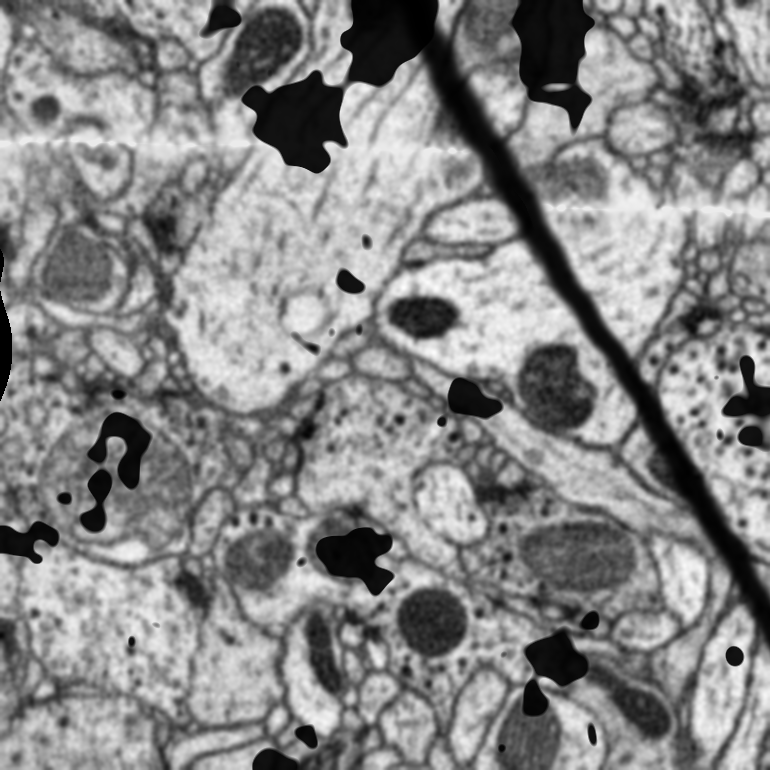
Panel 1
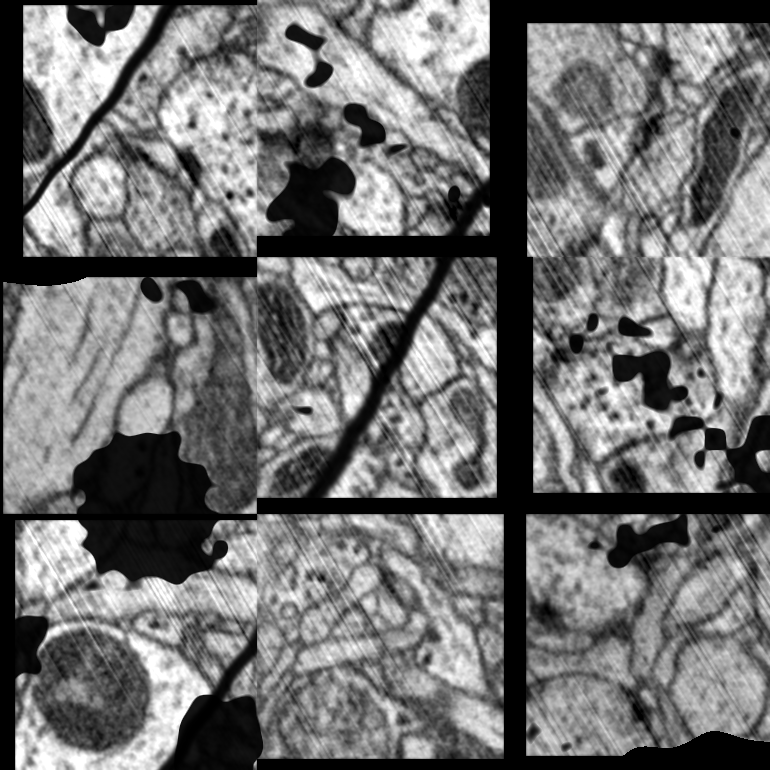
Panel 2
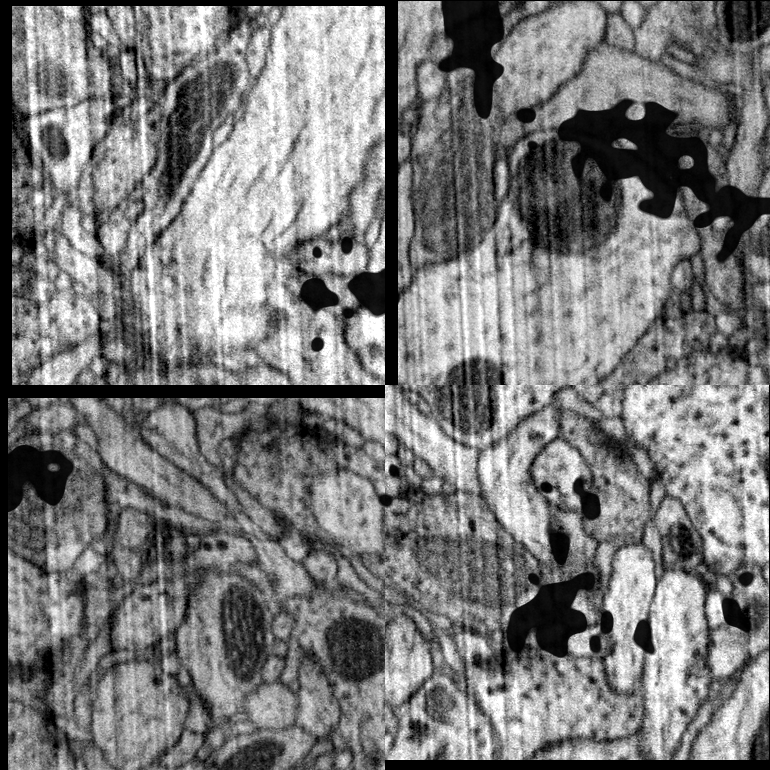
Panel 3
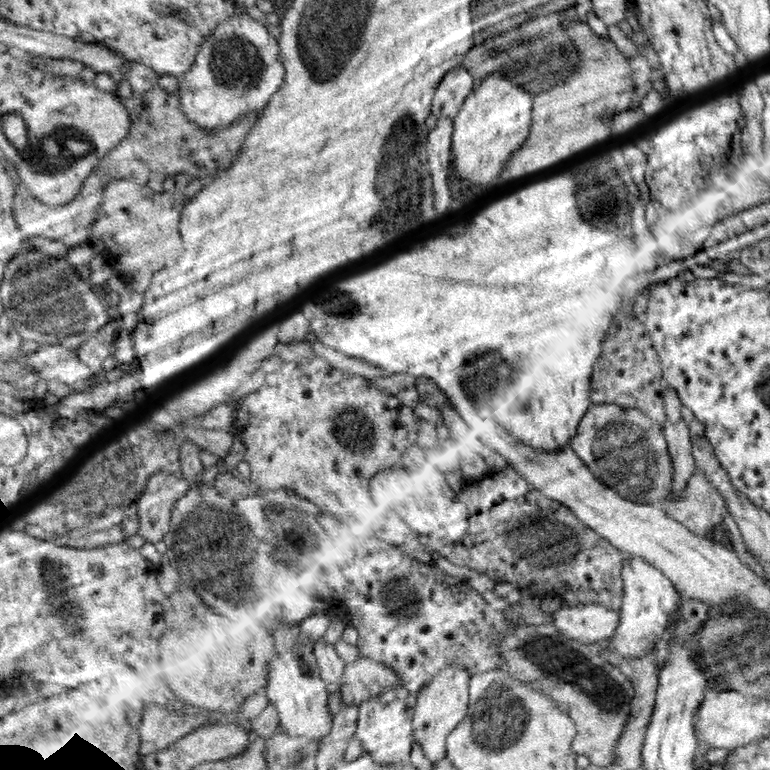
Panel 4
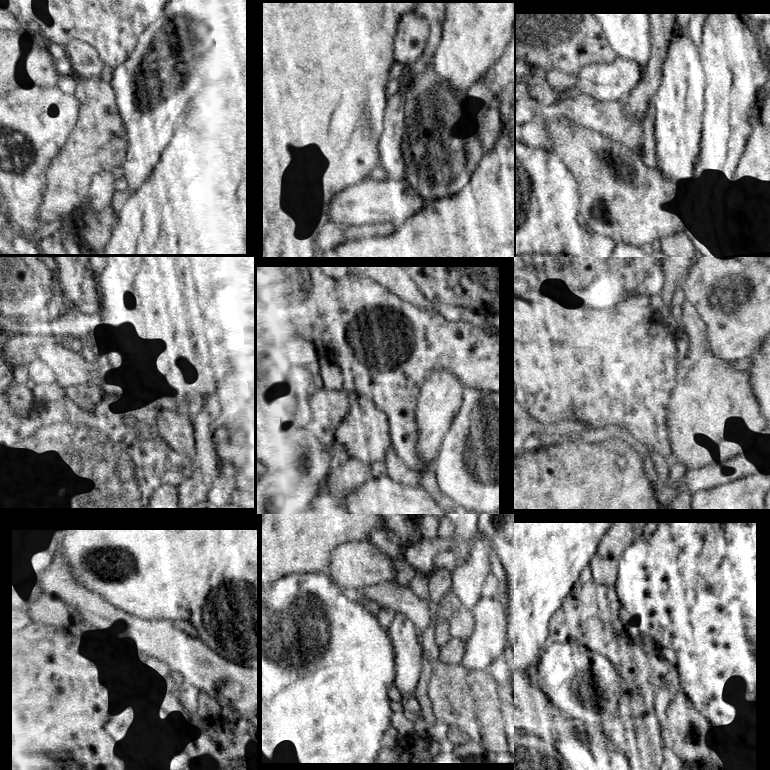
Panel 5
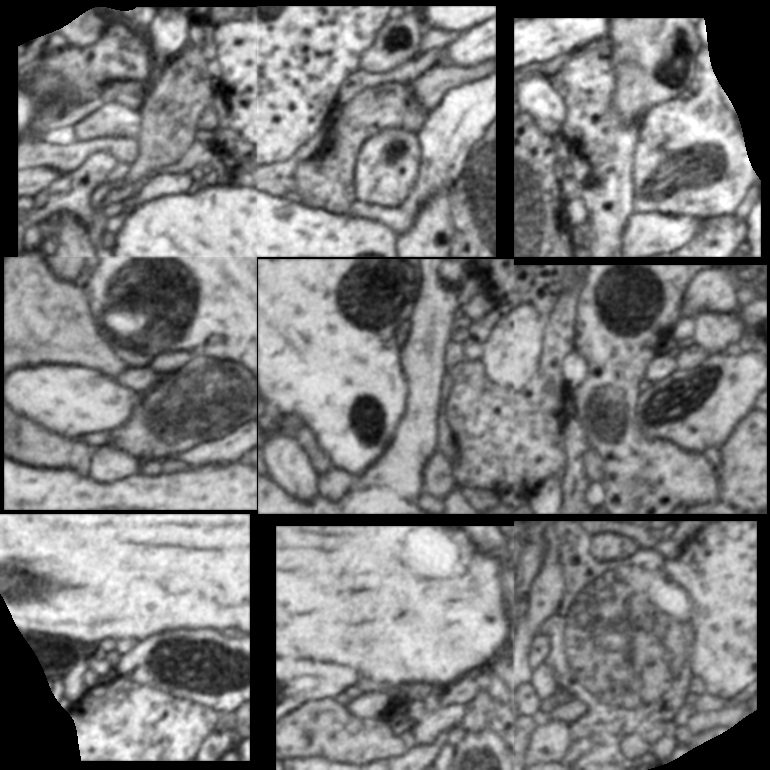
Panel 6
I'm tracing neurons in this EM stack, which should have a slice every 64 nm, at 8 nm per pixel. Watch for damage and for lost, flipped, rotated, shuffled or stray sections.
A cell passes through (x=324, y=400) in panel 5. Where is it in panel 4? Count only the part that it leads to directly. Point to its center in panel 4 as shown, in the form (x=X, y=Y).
(x=366, y=678)

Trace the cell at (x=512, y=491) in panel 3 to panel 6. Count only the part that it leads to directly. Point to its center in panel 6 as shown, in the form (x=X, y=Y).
(x=464, y=112)

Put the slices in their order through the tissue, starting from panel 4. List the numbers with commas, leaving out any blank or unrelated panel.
4, 1, 5, 6, 3, 2

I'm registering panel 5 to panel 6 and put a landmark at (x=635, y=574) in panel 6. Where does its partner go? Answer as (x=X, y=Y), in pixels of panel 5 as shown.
(x=641, y=262)

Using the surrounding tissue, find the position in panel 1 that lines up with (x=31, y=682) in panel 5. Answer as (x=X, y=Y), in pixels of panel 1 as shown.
(x=337, y=432)

